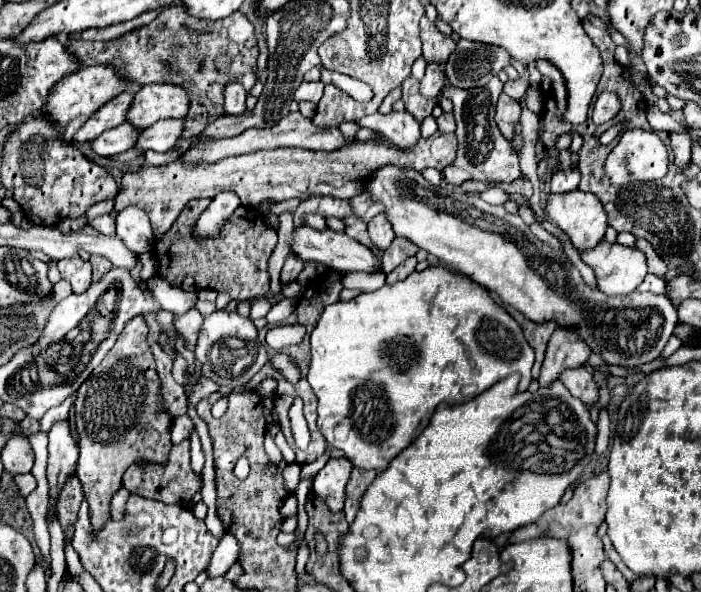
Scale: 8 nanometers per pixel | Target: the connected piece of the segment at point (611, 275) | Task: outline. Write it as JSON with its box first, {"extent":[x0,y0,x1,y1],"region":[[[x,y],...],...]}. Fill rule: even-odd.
{"extent":[581,242,647,296],"region":[[[601,242],[597,248],[581,252],[581,258],[593,268],[599,290],[611,296],[631,294],[647,274],[645,254],[621,244]]]}

